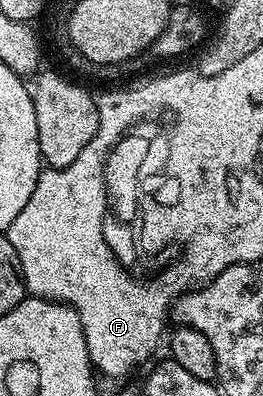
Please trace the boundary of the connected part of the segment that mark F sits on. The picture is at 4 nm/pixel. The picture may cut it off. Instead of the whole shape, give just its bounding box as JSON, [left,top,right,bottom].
[16,72,196,379]

